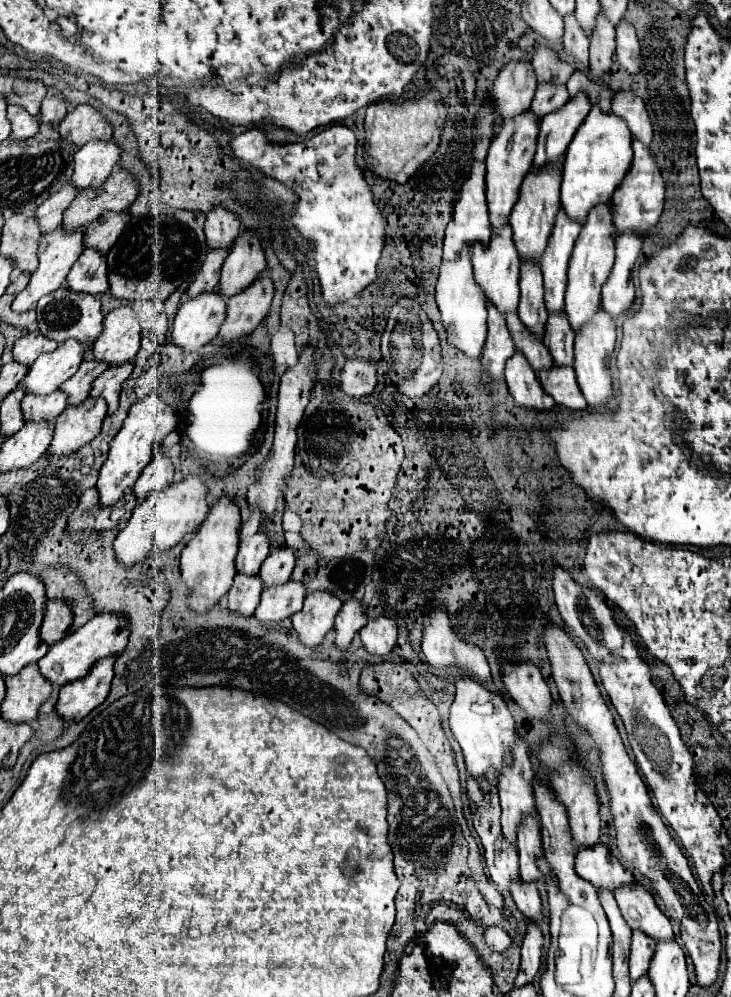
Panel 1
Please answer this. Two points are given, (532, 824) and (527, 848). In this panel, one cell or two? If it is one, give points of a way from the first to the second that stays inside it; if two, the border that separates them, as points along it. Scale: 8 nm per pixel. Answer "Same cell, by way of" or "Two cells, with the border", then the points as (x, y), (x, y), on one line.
Same cell, by way of (531, 836)

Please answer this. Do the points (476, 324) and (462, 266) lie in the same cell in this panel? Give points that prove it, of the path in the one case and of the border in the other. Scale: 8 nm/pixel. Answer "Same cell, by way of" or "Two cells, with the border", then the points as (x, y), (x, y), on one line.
Same cell, by way of (459, 295)

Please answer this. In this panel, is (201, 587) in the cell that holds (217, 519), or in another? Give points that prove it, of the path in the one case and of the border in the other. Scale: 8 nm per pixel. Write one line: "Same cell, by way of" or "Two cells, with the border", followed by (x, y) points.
Same cell, by way of (216, 533)

